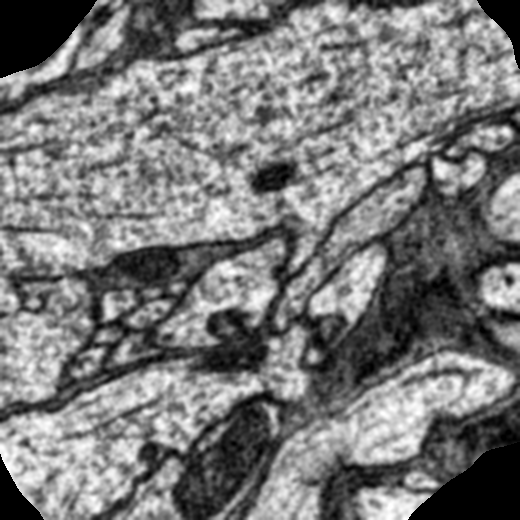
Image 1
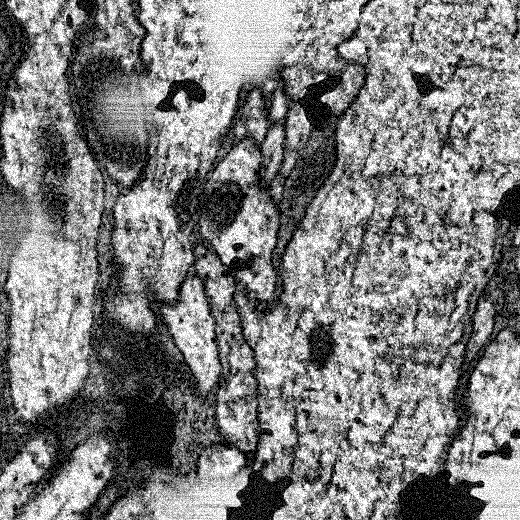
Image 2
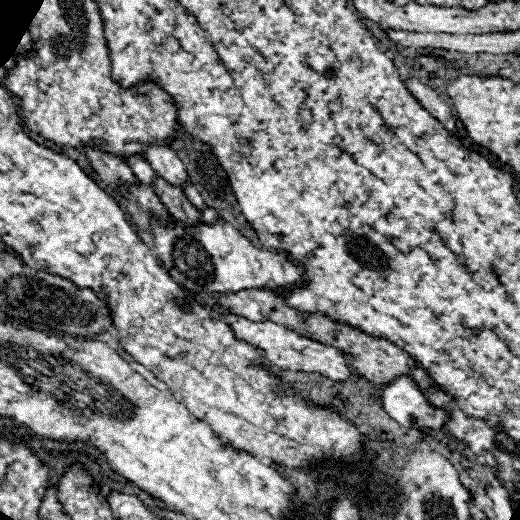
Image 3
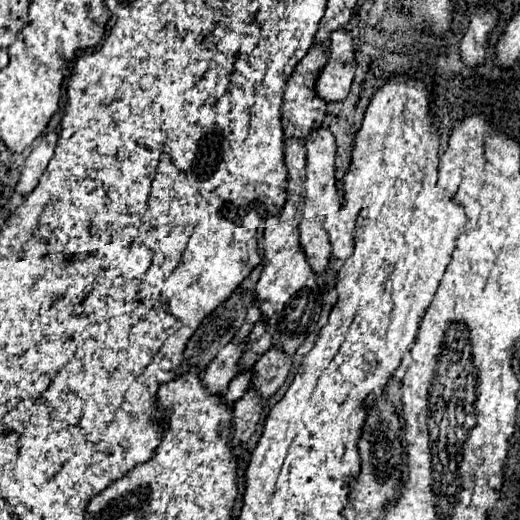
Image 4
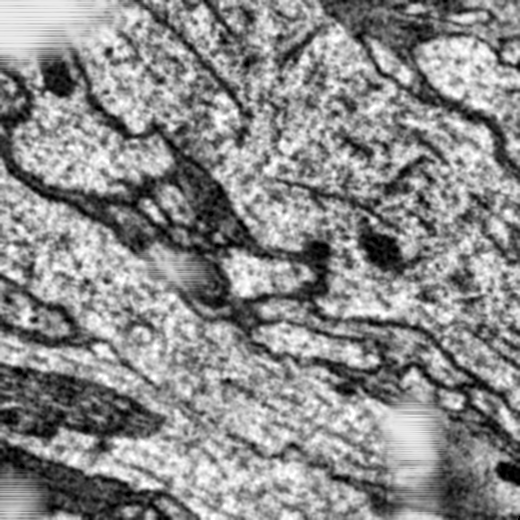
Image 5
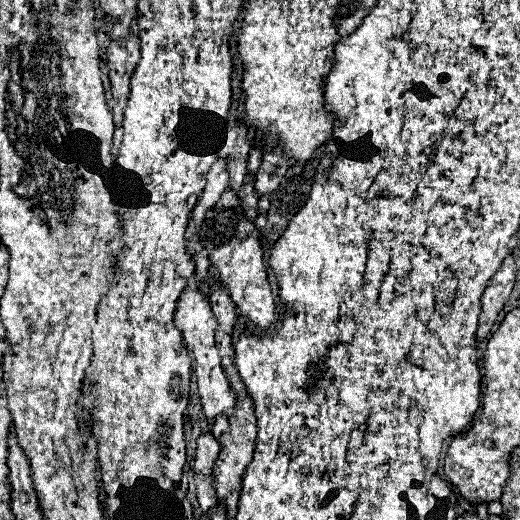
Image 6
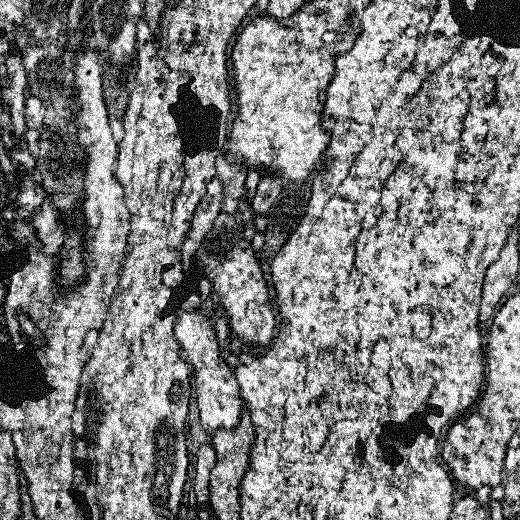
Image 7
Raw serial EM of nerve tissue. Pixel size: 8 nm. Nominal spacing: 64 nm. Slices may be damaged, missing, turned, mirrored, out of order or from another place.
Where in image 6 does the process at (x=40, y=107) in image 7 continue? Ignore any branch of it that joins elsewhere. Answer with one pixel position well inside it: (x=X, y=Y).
(x=29, y=110)

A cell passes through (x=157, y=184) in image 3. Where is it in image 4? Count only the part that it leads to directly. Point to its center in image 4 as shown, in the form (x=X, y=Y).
(x=258, y=341)

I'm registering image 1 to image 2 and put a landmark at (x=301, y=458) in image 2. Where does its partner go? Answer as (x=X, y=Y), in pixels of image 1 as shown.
(x=388, y=125)

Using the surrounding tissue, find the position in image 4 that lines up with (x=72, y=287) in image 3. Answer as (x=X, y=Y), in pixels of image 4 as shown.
(x=361, y=425)

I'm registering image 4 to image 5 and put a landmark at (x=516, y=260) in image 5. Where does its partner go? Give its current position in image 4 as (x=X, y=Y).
(x=195, y=11)

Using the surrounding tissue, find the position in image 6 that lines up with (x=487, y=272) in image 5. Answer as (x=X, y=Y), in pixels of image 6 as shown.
(x=340, y=473)

